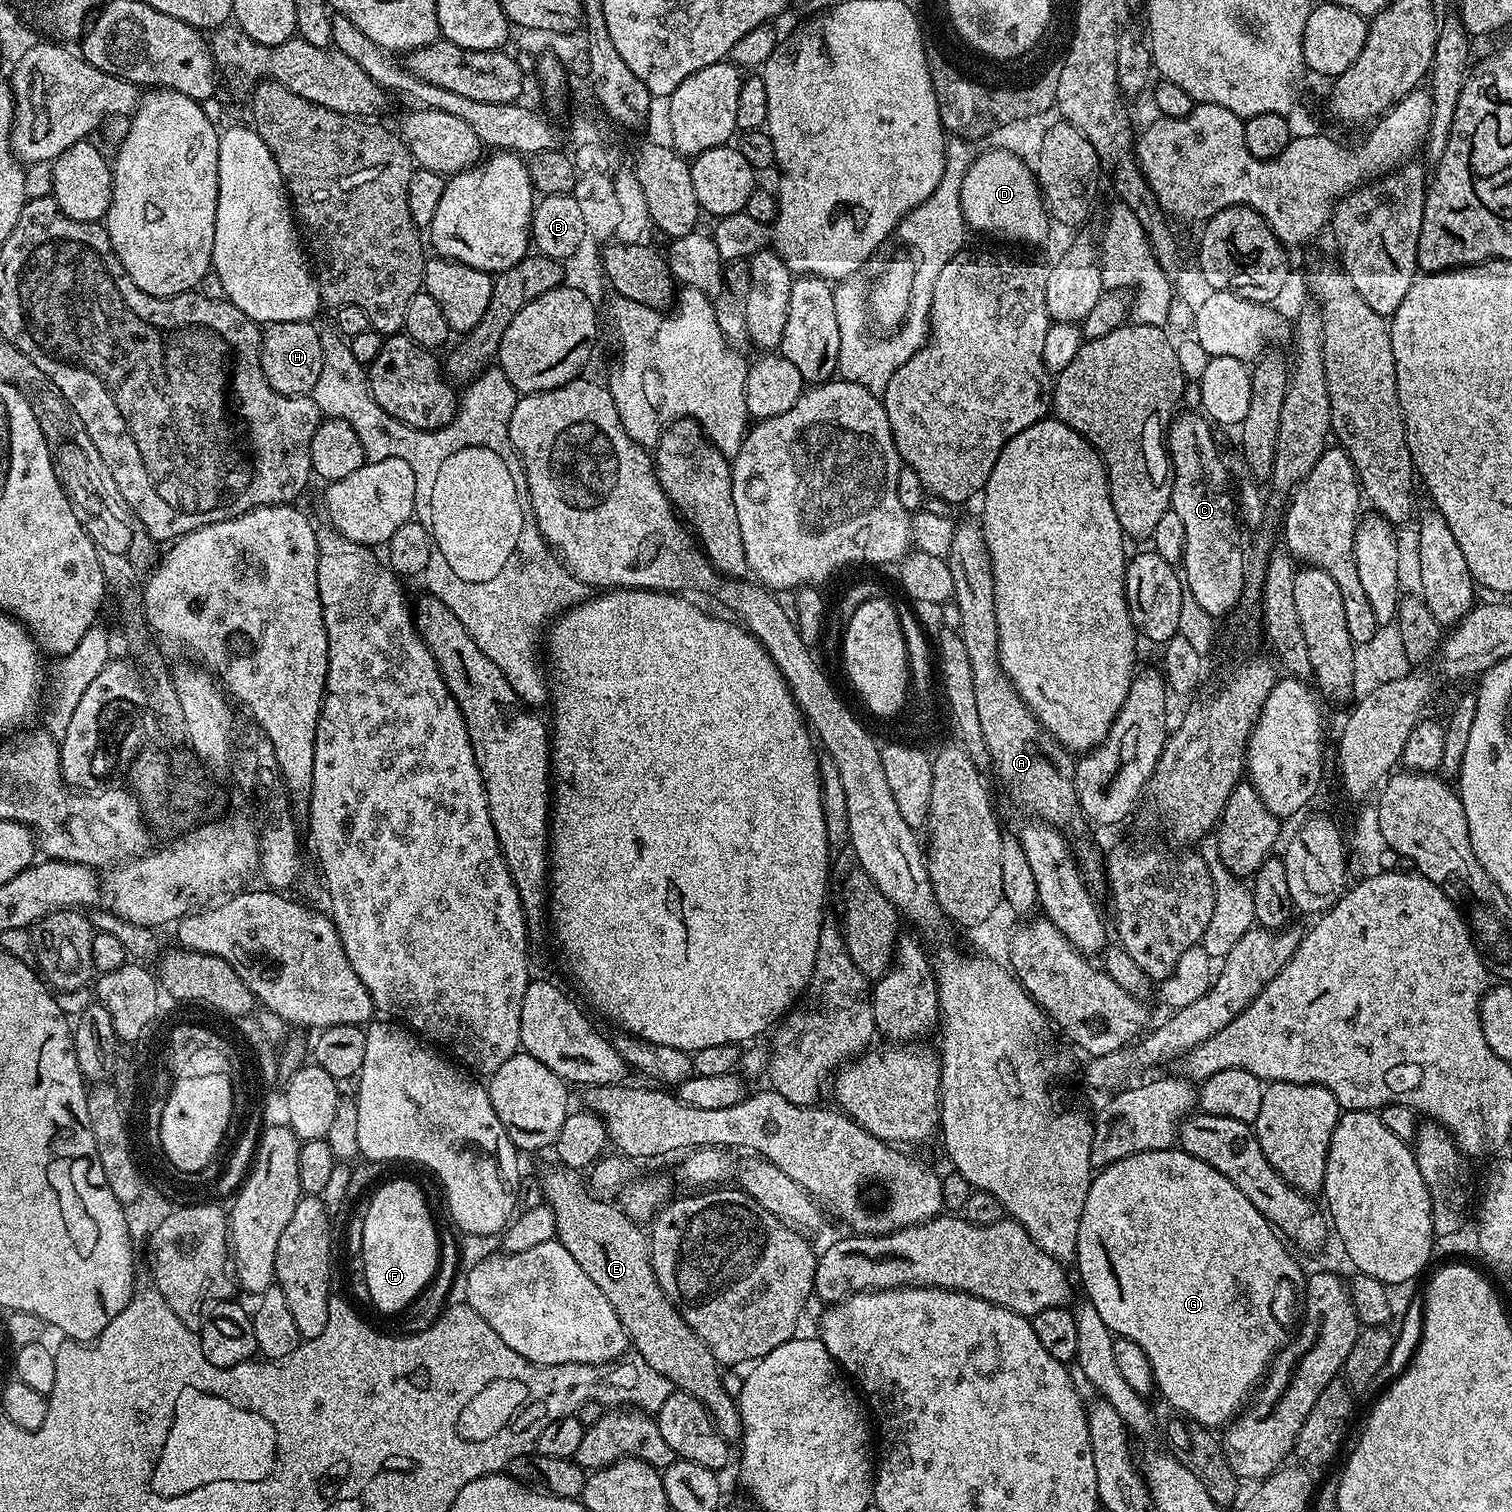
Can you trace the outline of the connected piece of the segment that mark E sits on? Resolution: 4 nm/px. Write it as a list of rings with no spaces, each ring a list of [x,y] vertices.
[[[557,1167],[552,1181],[544,1184],[544,1198],[552,1209],[556,1219],[556,1240],[570,1252],[571,1257],[585,1270],[587,1277],[602,1290],[606,1301],[614,1308],[626,1331],[631,1347],[635,1348],[637,1357],[642,1359],[652,1370],[662,1374],[673,1384],[675,1389],[690,1393],[707,1406],[715,1426],[724,1440],[739,1441],[743,1437],[741,1414],[737,1399],[726,1390],[720,1378],[719,1361],[713,1358],[710,1350],[697,1335],[690,1330],[688,1323],[682,1319],[680,1312],[673,1306],[660,1283],[657,1281],[654,1264],[651,1259],[650,1242],[647,1233],[640,1230],[641,1225],[624,1213],[623,1207],[614,1205],[607,1199],[592,1195],[581,1173],[574,1168]]]

